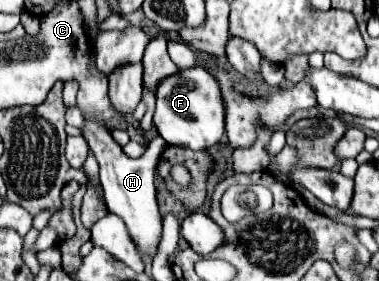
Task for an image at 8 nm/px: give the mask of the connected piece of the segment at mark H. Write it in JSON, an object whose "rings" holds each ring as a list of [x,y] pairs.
{"rings":[[[85,122],[83,136],[85,136],[89,148],[93,150],[95,158],[99,162],[99,168],[101,168],[99,170],[99,180],[101,180],[101,188],[105,192],[107,210],[117,214],[125,222],[127,232],[129,232],[133,244],[137,246],[137,250],[141,254],[155,256],[159,252],[159,244],[161,244],[161,236],[163,236],[157,190],[155,190],[155,172],[157,172],[159,156],[167,146],[165,140],[161,140],[157,136],[147,144],[145,154],[141,158],[129,158],[121,150],[121,146],[115,144],[113,136],[107,134],[107,132],[101,132],[101,128],[97,128],[97,124]]]}

